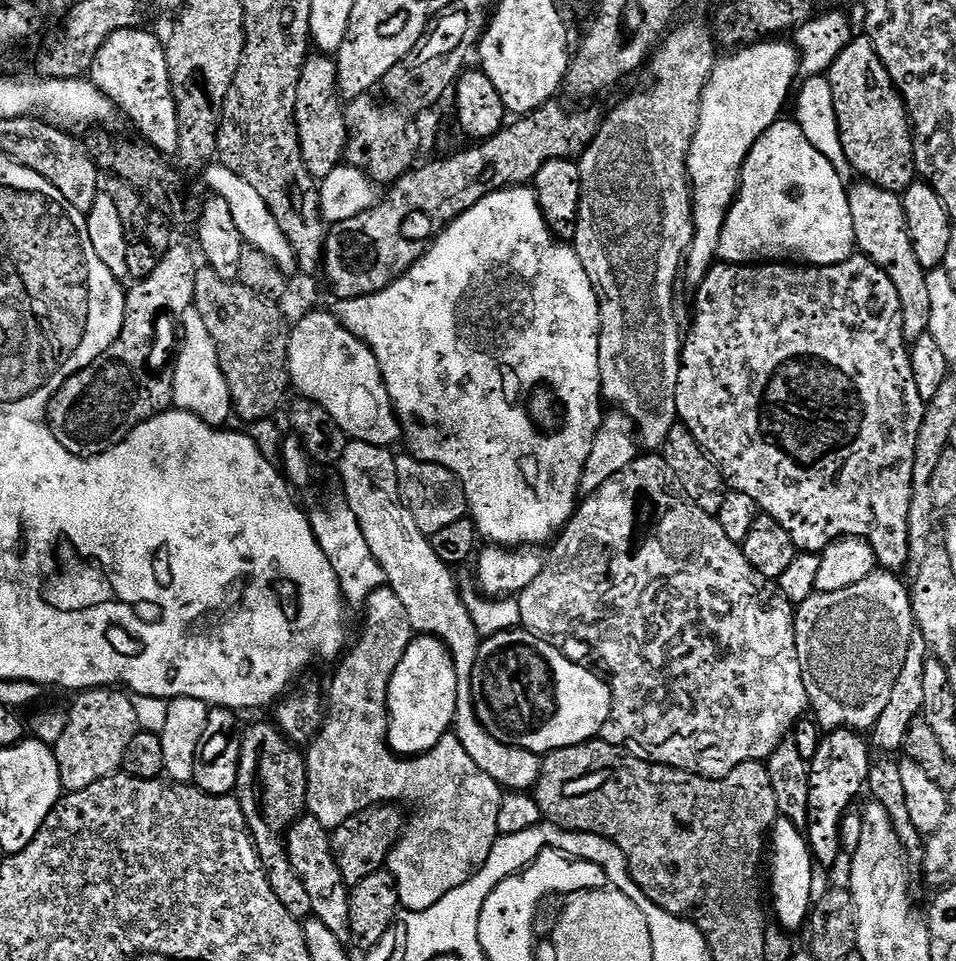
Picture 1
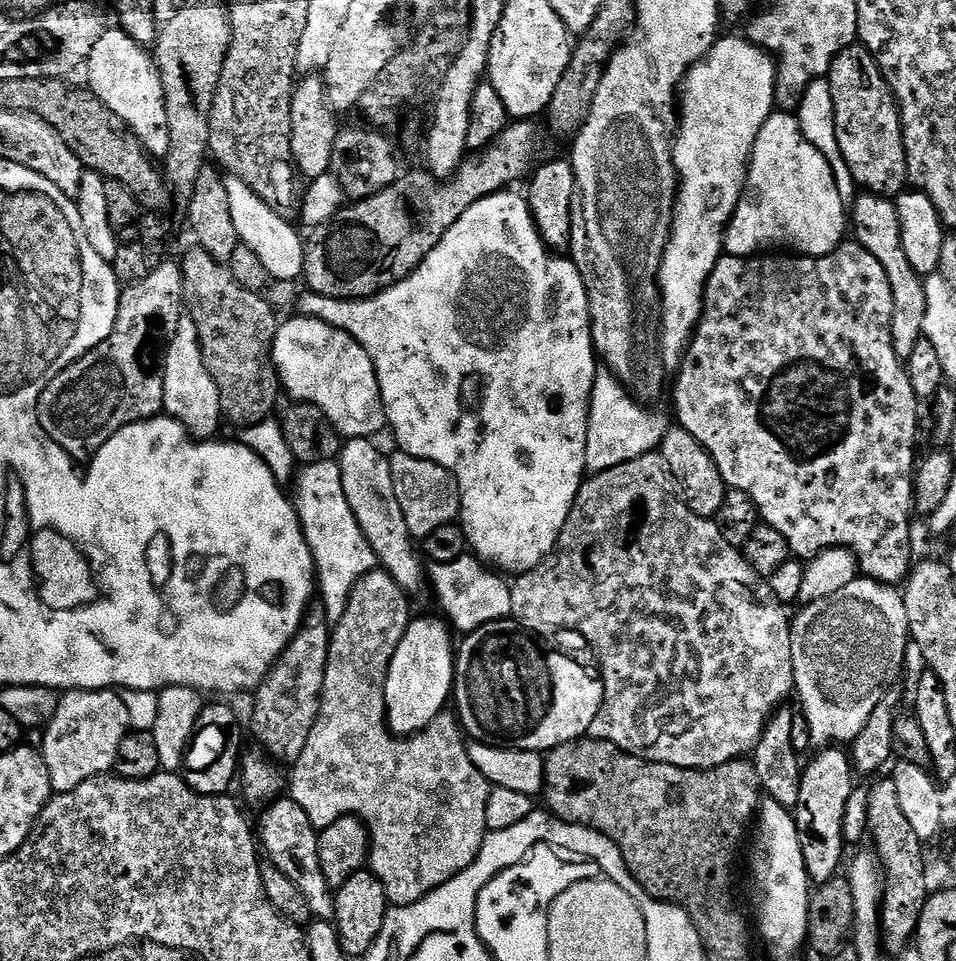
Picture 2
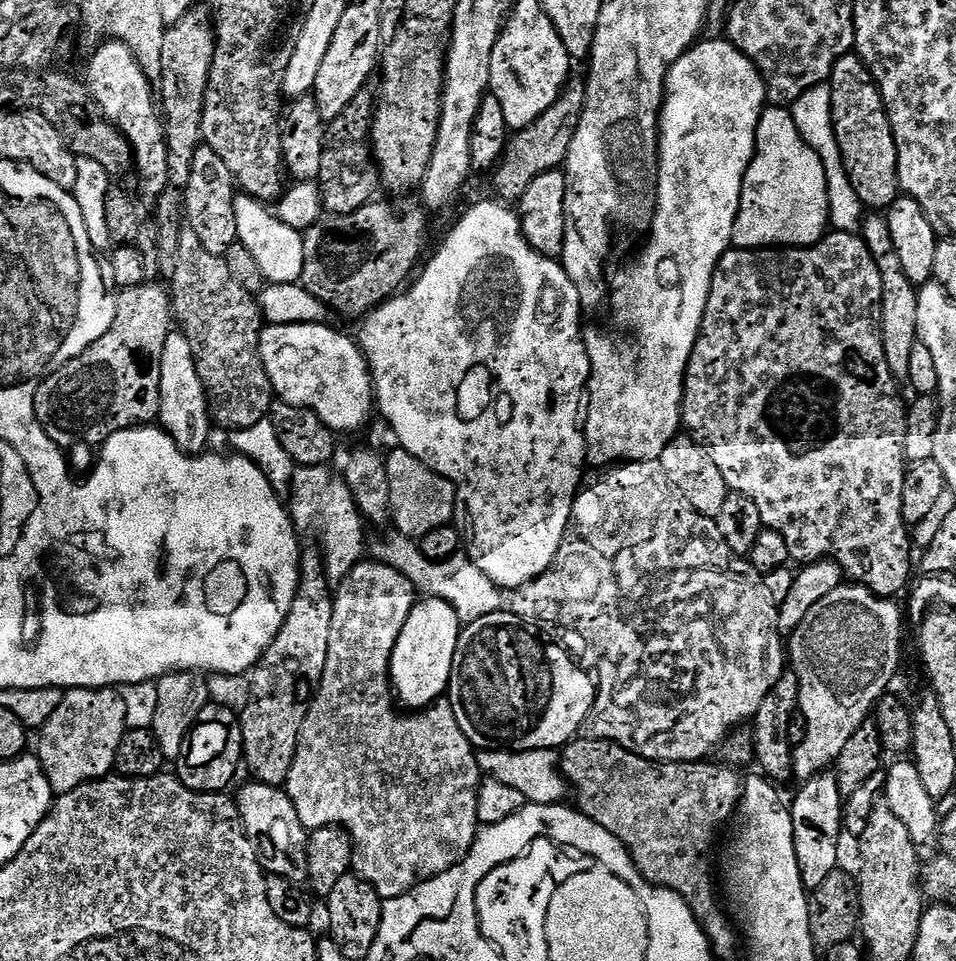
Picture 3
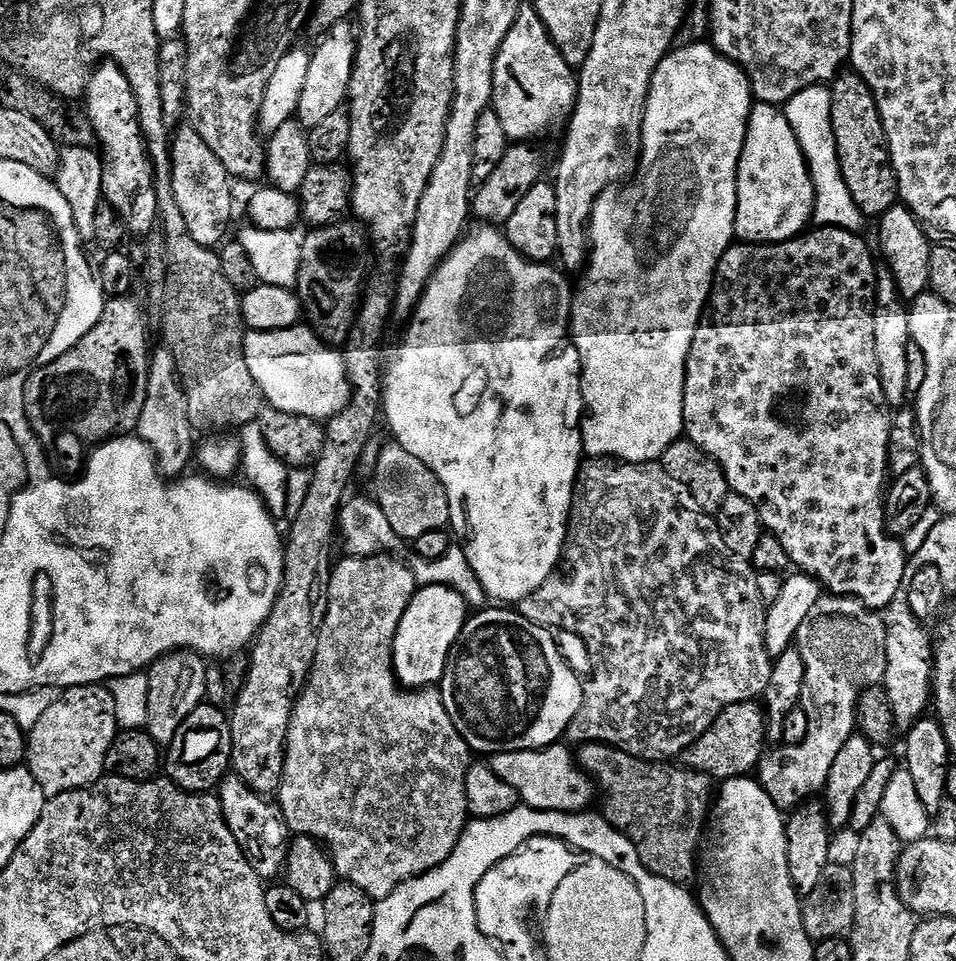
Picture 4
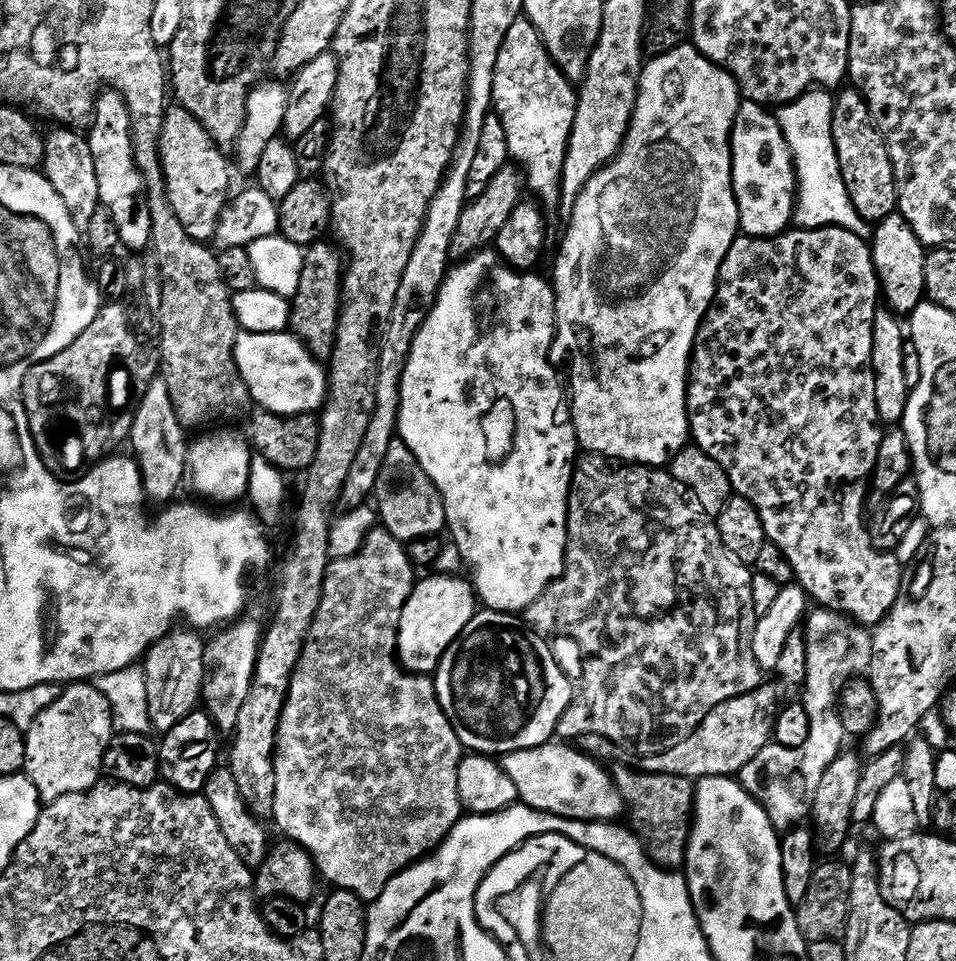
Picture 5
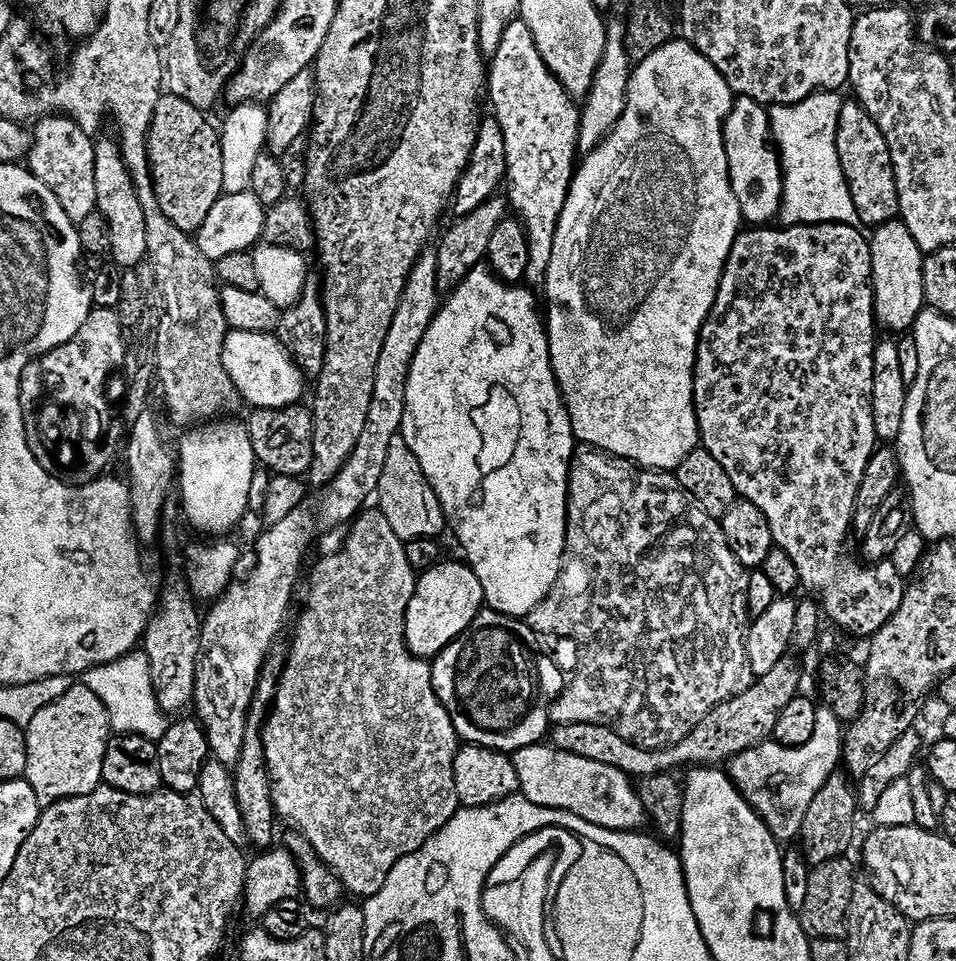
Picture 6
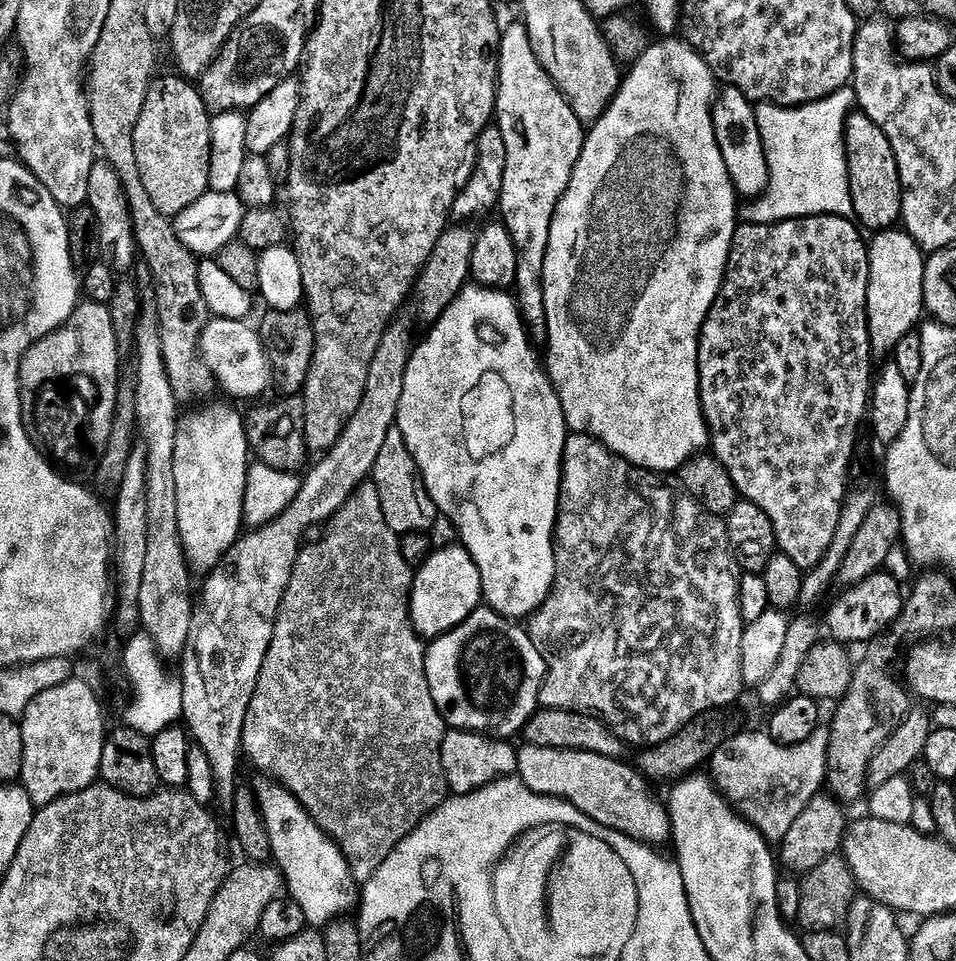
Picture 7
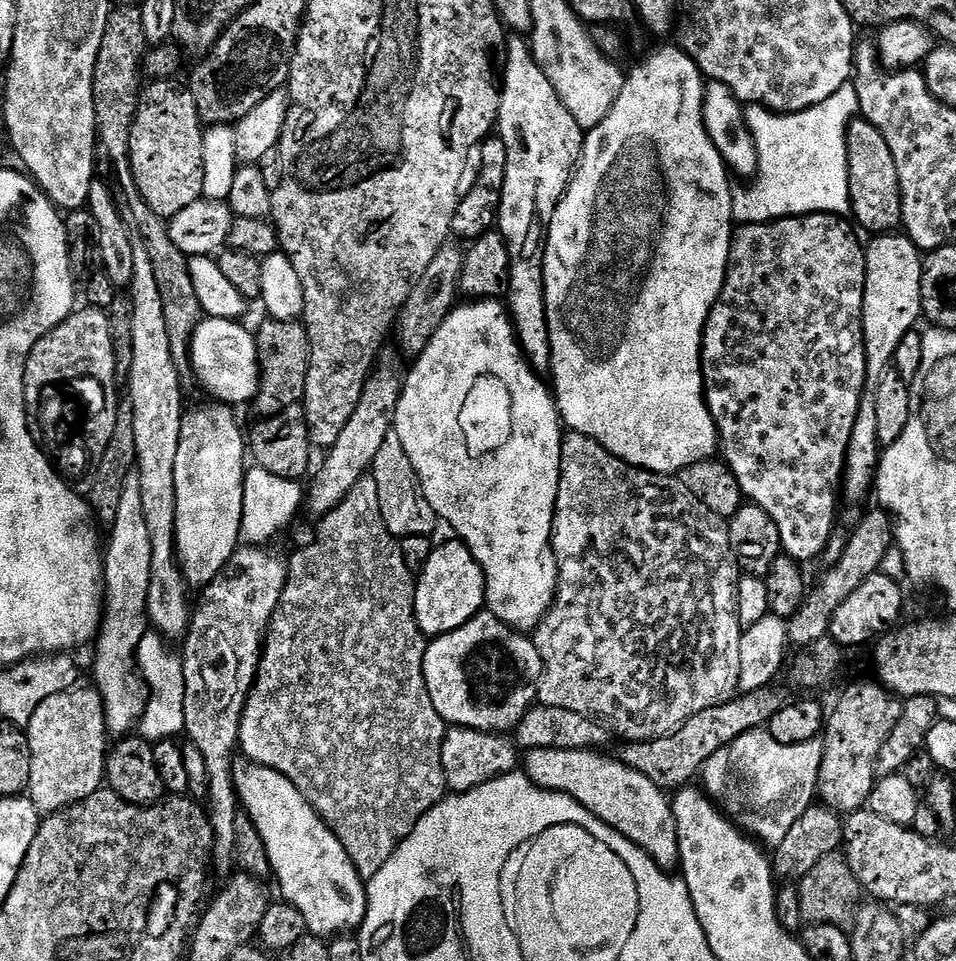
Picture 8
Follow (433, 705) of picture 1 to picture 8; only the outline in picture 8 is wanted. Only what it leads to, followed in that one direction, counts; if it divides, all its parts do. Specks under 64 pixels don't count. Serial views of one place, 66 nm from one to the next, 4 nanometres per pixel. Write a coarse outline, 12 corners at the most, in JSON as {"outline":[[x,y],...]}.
{"outline":[[456,538],[433,547],[416,581],[428,638],[473,620],[484,571]]}

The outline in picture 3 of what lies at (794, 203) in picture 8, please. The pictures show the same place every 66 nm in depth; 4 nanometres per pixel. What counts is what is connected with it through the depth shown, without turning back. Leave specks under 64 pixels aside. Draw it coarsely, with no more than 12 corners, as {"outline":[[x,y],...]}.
{"outline":[[827,83],[790,108],[826,170],[828,218],[859,233],[866,209],[844,169]]}

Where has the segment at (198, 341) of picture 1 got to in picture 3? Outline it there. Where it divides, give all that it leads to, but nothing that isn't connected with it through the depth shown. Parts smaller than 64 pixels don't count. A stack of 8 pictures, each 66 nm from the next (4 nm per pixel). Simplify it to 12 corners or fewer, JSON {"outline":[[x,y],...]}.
{"outline":[[183,332],[168,333],[159,425],[188,455],[210,438],[207,389]]}

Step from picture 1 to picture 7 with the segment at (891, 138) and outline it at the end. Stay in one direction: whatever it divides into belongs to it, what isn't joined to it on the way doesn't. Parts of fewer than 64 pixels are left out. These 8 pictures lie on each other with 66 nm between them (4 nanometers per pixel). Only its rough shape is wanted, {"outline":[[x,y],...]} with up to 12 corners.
{"outline":[[865,112],[844,123],[855,219],[891,229],[901,219],[898,162]]}

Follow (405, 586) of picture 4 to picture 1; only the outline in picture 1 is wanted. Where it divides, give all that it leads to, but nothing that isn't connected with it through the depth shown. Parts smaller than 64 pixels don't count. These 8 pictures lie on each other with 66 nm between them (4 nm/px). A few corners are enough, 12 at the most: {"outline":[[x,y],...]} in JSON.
{"outline":[[390,587],[326,688],[307,811],[334,830],[416,807],[388,854],[401,909],[490,858],[504,792],[455,734],[388,745],[414,638]]}

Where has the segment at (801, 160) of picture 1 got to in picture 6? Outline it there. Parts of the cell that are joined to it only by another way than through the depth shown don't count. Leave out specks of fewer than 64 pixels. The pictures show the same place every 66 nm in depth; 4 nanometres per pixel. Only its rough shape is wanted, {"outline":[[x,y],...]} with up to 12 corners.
{"outline":[[736,96],[724,123],[743,223],[771,225],[784,165],[769,109]]}

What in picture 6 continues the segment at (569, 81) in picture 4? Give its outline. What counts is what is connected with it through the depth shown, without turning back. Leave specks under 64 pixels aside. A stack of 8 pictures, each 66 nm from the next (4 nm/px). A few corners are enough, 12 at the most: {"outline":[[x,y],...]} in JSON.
{"outline":[[509,24],[486,88],[506,196],[551,238],[578,167],[581,109],[530,26]]}

